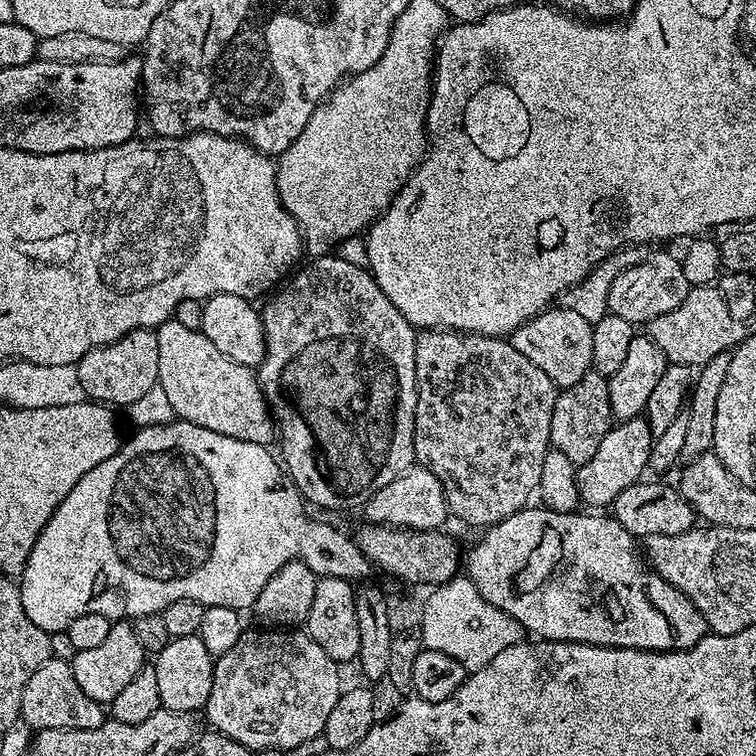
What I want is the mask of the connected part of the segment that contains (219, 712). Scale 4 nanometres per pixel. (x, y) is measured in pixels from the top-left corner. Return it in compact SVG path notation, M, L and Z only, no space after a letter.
M245 630L214 663L214 682L210 686L210 698L206 715L215 731L226 738L251 748L253 753L262 750L282 750L285 754L294 746L302 746L302 742L310 742L321 735L326 726L326 718L330 718L330 710L334 710L334 702L338 702L342 691L340 684L341 665L314 642L304 630L264 630L268 632L252 632Z

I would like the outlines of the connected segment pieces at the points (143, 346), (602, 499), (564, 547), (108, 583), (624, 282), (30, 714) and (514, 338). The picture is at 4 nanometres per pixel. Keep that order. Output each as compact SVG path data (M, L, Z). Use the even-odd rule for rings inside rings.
M139 328L118 338L113 344L90 350L74 367L89 401L109 406L133 404L158 382L158 338L153 329Z
M643 415L635 416L633 420L619 421L602 438L602 442L590 462L579 465L576 470L576 481L580 491L580 499L585 505L593 504L593 509L600 510L603 506L610 506L626 490L626 486L637 483L640 476L648 468L648 459L652 449L654 437L647 419Z
M525 506L519 512L510 514L510 518L491 525L485 531L488 533L473 546L472 553L468 556L468 568L466 568L466 575L476 583L477 588L481 590L492 588L492 592L490 591L492 604L498 606L498 610L510 614L510 618L517 620L524 627L525 633L541 640L567 640L569 644L597 644L603 648L637 648L647 652L677 652L692 648L709 631L706 618L700 616L694 602L687 596L683 596L673 584L663 580L657 572L652 571L646 563L637 541L615 518L609 518L607 515L605 515L606 517L600 516L604 514L583 516L583 511L580 510L555 512L543 506L532 507Z
M182 419L162 426L142 428L133 433L129 440L127 437L121 443L114 455L106 458L106 462L98 462L98 466L94 466L90 474L82 474L82 478L78 478L78 486L74 486L74 490L70 490L70 494L62 498L50 522L46 522L42 534L38 534L34 550L30 550L30 558L26 558L26 566L18 577L22 610L26 610L26 618L30 618L34 626L49 634L57 634L56 632L70 627L75 620L80 620L83 616L105 616L108 622L128 622L141 616L157 615L163 612L166 606L170 606L170 602L178 602L178 598L190 598L210 608L226 606L237 610L251 609L258 594L262 594L262 586L266 586L268 579L291 560L303 560L317 577L333 576L349 582L360 582L367 577L364 575L370 571L370 565L366 554L362 554L362 550L356 545L355 539L349 533L347 536L346 533L339 532L332 524L308 520L309 509L304 497L288 479L281 461L273 453L272 457L265 445L230 438L226 434L214 434L214 430L194 426Z
M668 252L645 255L637 264L632 264L630 270L622 270L622 274L614 278L608 295L608 311L618 318L626 318L633 326L646 326L658 318L658 314L670 314L674 306L679 306L689 287L679 255L671 256Z
M53 658L30 674L30 682L26 682L22 690L20 719L26 721L33 730L94 730L104 724L106 708L90 698L90 694L85 694L82 686L78 686L74 670L67 659Z
M549 306L534 318L525 320L522 326L513 330L510 343L518 354L530 358L546 378L556 384L557 389L563 390L574 386L582 374L593 371L592 355L594 354L594 334L592 325L581 318L575 310L566 310L559 306Z

